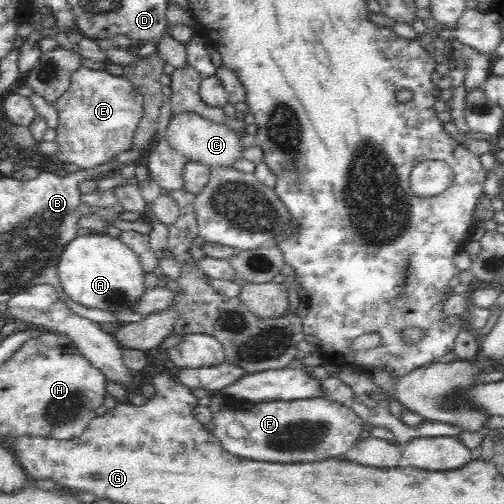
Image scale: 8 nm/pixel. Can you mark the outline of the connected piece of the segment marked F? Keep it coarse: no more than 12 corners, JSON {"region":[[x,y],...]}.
{"region":[[211,397],[224,449],[266,463],[343,458],[365,421],[328,399]]}

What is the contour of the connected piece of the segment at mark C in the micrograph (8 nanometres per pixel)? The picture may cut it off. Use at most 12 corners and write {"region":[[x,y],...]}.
{"region":[[188,111],[165,138],[188,161],[232,167],[242,136]]}

